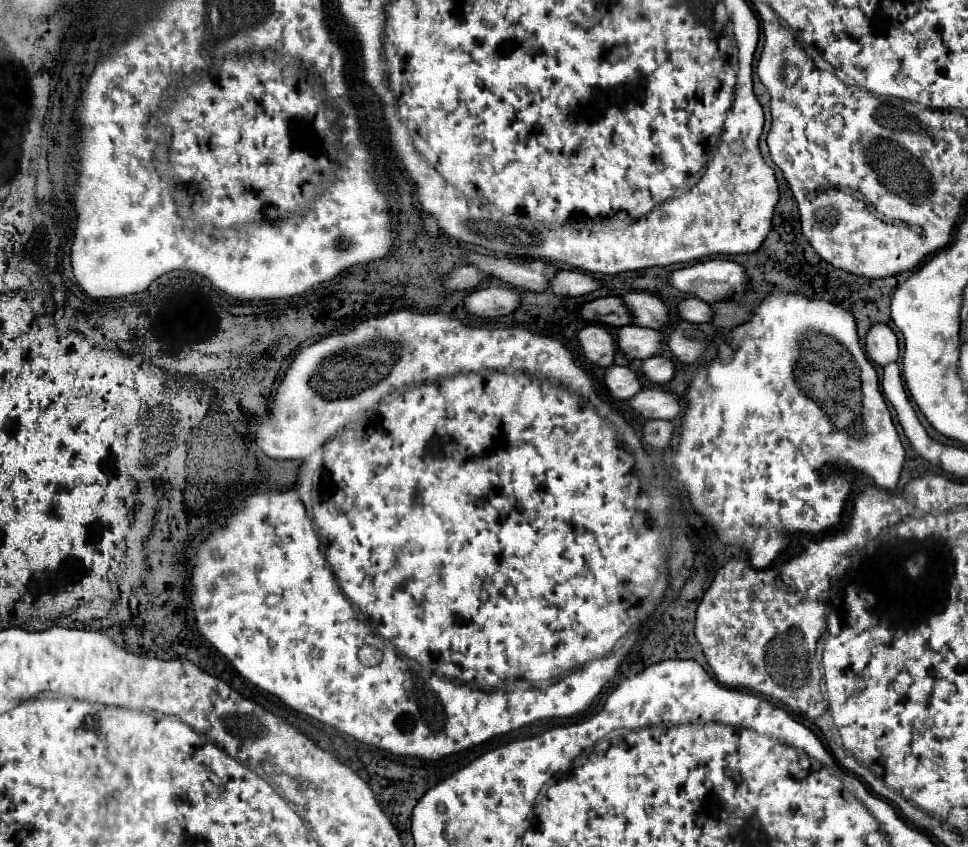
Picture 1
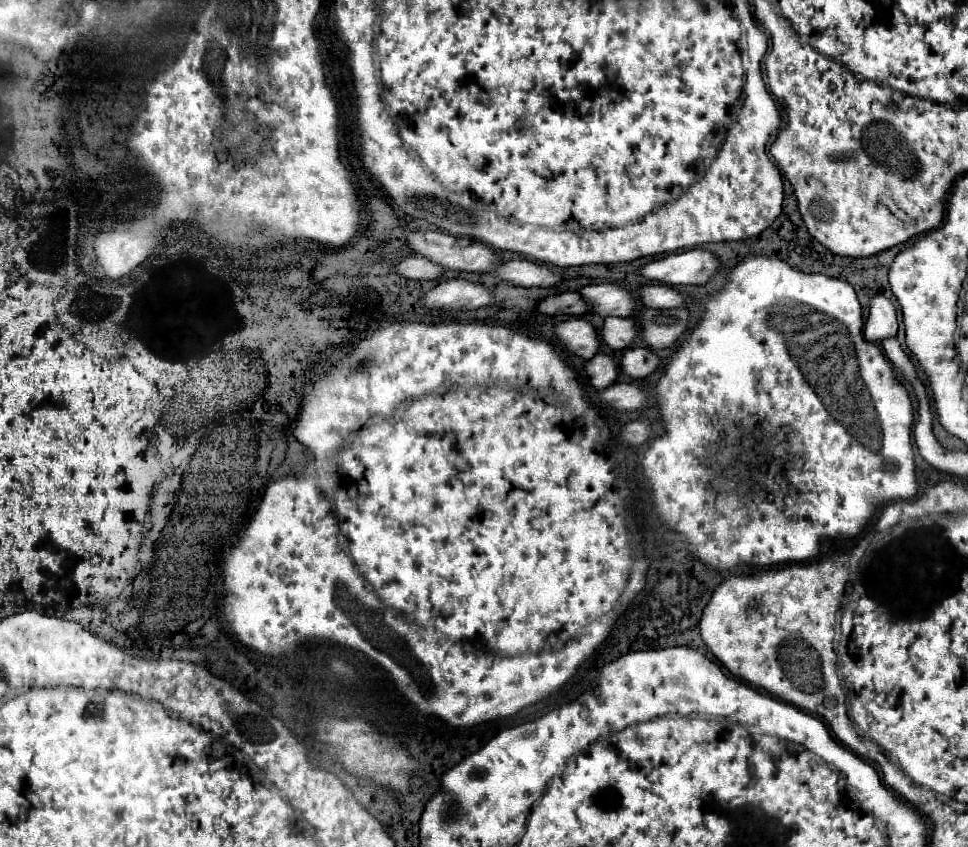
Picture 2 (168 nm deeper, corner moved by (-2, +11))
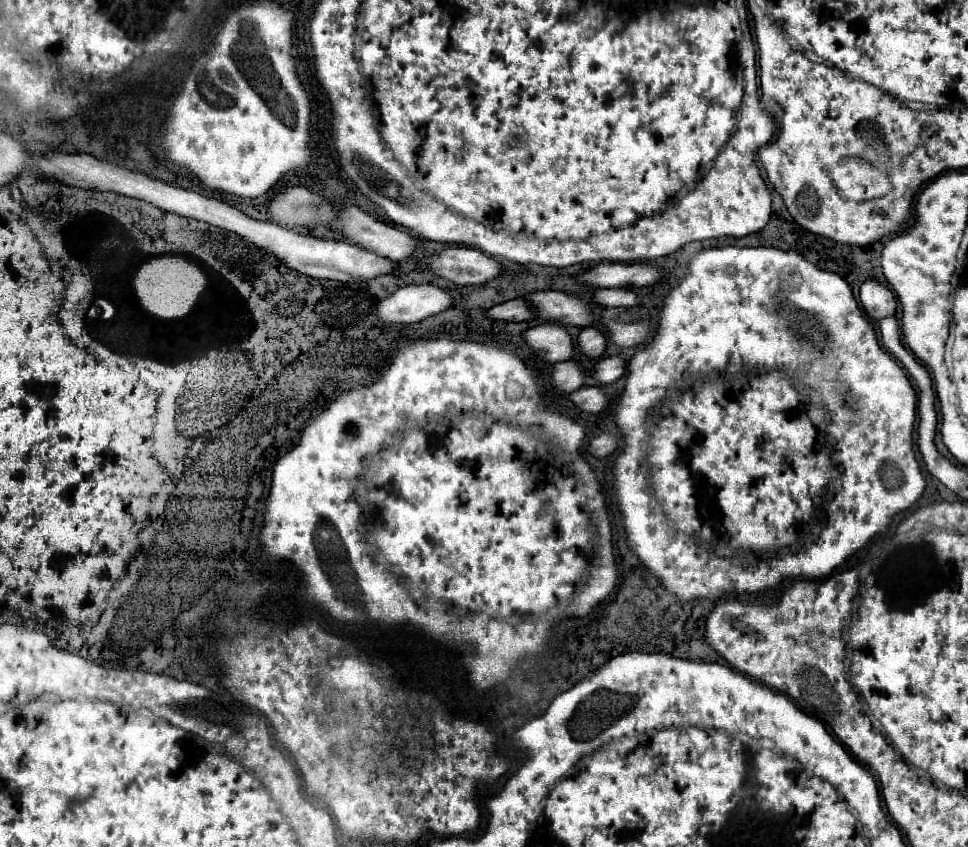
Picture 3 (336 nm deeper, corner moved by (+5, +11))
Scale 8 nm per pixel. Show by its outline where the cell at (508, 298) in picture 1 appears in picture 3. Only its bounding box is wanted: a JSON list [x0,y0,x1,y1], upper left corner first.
[378,284,452,324]

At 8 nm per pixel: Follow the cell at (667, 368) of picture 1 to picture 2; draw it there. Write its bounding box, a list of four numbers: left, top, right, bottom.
[619,348,659,380]

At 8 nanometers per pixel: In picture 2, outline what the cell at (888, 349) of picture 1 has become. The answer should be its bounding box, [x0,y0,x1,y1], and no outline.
[865,296,897,342]

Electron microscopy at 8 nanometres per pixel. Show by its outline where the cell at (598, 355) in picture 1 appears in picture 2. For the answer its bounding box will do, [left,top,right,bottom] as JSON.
[553,318,601,360]

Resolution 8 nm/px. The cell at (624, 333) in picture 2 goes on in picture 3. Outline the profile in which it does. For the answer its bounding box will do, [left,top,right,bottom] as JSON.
[578,326,606,358]

